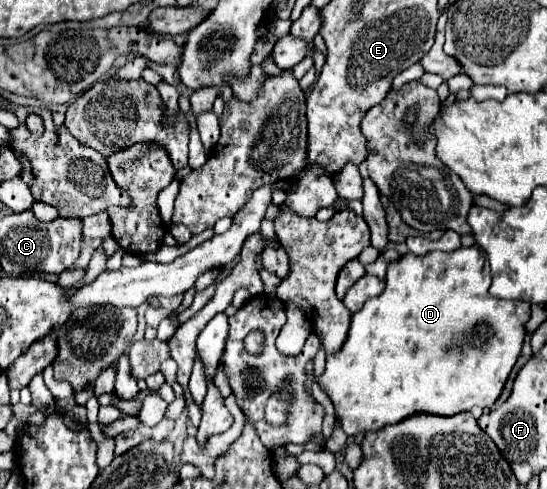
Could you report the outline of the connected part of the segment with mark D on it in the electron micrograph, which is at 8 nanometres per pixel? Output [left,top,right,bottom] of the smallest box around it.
[319,245,531,435]

